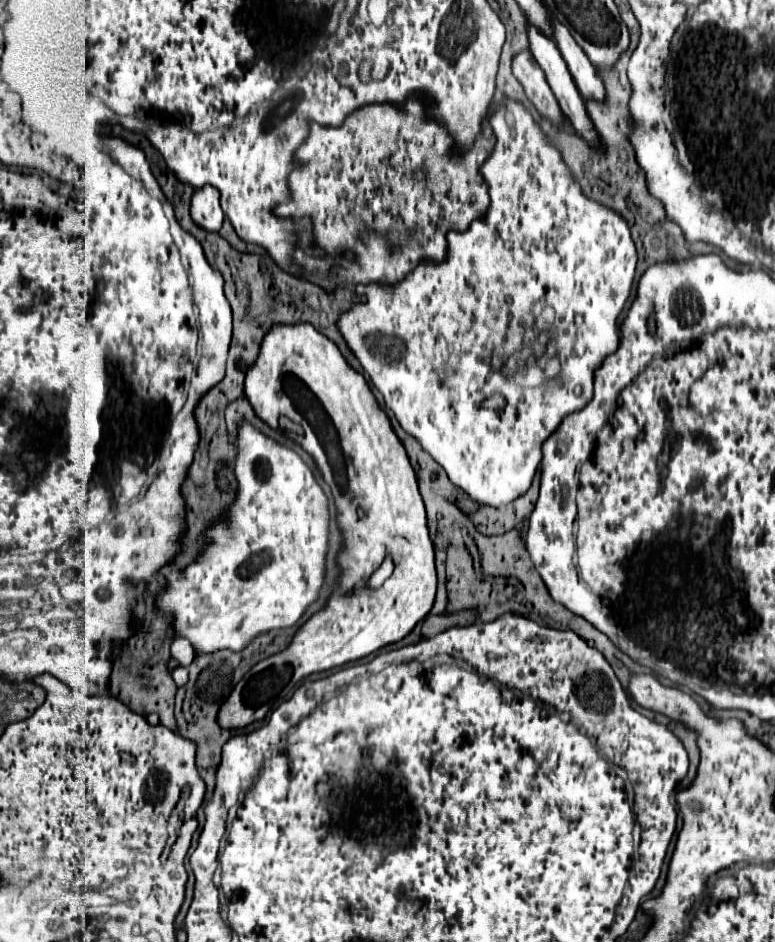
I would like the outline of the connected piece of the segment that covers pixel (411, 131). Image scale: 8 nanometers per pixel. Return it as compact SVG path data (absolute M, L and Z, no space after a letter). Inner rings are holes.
M408 101L406 103L406 109L400 111L392 105L366 105L362 109L358 109L356 113L350 115L350 119L344 121L342 127L320 127L316 123L310 125L310 137L308 141L296 151L296 157L300 159L300 167L292 171L290 175L290 189L292 189L292 201L286 203L286 205L278 205L276 207L276 213L278 215L284 215L284 217L302 217L302 215L312 215L314 219L314 237L316 237L316 243L320 247L324 247L328 251L328 257L324 259L308 259L304 257L302 253L296 251L296 259L300 263L304 263L308 269L306 269L306 275L302 275L304 279L324 287L324 289L332 289L334 285L344 285L346 287L346 281L350 279L352 285L356 283L374 283L374 281L382 281L382 283L394 283L394 281L400 281L408 271L412 271L416 267L416 263L424 257L432 257L436 261L442 261L444 255L446 255L446 233L450 230L463 232L468 229L469 226L463 226L463 224L470 224L474 219L482 218L486 214L490 205L490 197L488 194L488 188L486 187L483 178L480 177L478 169L482 165L482 161L488 157L490 153L490 147L492 147L492 131L484 119L484 131L480 135L480 139L476 141L476 147L464 155L464 157L458 157L458 159L452 159L448 157L450 153L450 147L452 147L452 139L450 135L446 133L446 129L442 125L436 125L432 121L426 121L426 109L422 107L422 103L414 103L414 101ZM342 249L352 249L356 253L356 263L346 263L346 269L338 271L338 275L330 275L330 259L332 255L338 255Z

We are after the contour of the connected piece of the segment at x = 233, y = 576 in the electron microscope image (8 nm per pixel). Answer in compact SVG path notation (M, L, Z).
M246 419L238 423L234 447L238 491L232 507L204 525L204 547L200 555L186 569L172 571L166 577L166 589L156 595L156 607L170 619L168 629L172 637L188 639L194 651L202 655L212 655L222 649L244 651L258 635L296 625L306 609L320 597L326 583L330 511L328 497L314 473L310 473L310 467L296 451L264 435Z

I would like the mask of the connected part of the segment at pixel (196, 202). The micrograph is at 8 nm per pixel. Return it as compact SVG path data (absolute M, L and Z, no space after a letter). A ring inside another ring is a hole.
M200 187L192 195L190 213L196 225L200 225L206 231L220 231L224 221L224 211L220 207L220 193L216 187Z

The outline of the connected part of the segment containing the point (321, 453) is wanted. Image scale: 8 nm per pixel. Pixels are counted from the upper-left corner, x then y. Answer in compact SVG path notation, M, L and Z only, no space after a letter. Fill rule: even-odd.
M294 323L294 325L272 325L260 345L260 355L256 363L248 369L246 381L244 381L244 393L248 401L252 403L256 415L266 421L270 427L278 427L278 417L286 415L296 425L300 425L302 433L296 435L296 441L316 459L318 469L324 477L324 481L330 485L338 509L338 523L344 531L344 551L340 555L342 565L342 577L340 577L340 589L330 597L326 609L312 615L300 631L294 635L288 649L284 649L278 655L272 655L264 659L262 663L256 663L240 683L232 689L224 705L218 713L218 723L222 727L234 727L242 729L254 721L264 719L272 709L276 709L286 697L292 693L292 689L308 675L330 671L336 667L342 667L350 661L358 661L362 657L368 657L370 653L378 651L384 645L396 643L404 639L418 621L422 621L428 611L434 605L436 599L436 567L434 567L434 545L428 531L426 521L426 509L424 501L418 493L418 483L414 469L408 461L408 455L404 451L404 445L392 431L392 425L386 417L386 413L376 405L376 399L366 385L364 377L354 371L342 351L336 343L332 343L326 335L316 331L312 323ZM322 425L332 425L334 433L338 437L338 443L342 445L342 457L346 463L346 487L340 487L334 475L334 465L326 453L326 445L322 441ZM386 555L394 557L394 573L380 589L368 589L366 583L370 575L380 567L382 559Z

